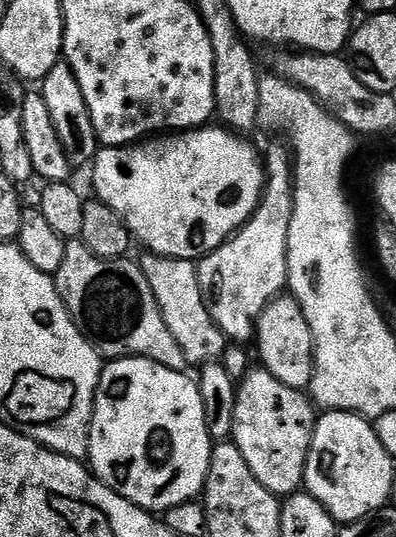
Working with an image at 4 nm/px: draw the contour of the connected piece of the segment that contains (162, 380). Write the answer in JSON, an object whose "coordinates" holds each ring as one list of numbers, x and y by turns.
{"coordinates":[[114,358,104,363,97,385,89,429,88,465,107,488,154,516,164,515,175,504,200,499,211,468,215,443,207,432,203,396,199,396,196,381,187,375,146,358]]}

